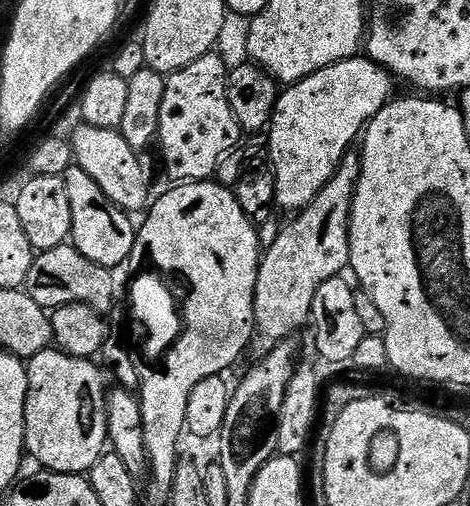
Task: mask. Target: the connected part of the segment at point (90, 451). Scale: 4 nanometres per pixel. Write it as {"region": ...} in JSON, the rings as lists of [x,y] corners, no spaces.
{"region":[[[48,347],[28,358],[29,390],[25,400],[25,447],[28,456],[50,473],[88,474],[107,452],[107,384],[92,360]]]}

